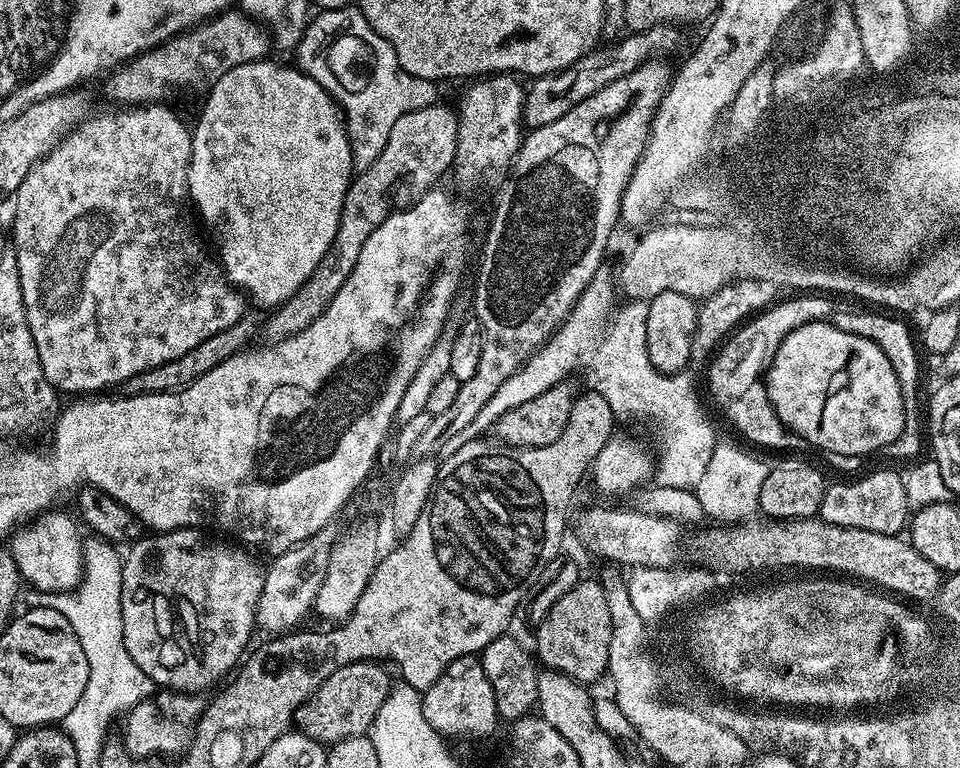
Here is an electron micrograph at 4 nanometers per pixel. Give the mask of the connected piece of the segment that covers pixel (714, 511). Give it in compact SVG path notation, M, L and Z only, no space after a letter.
M717 442L710 454L710 462L706 462L706 470L703 471L702 478L698 478L694 489L705 517L708 520L721 520L722 523L726 524L724 526L736 526L749 518L755 517L752 515L757 515L760 507L758 494L762 494L762 482L766 482L768 469L769 465L767 463L763 464L758 457L751 456L748 452L743 452L738 445Z

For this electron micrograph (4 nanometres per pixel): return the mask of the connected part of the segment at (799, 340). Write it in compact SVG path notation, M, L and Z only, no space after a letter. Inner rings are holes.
M816 320L812 324L798 326L798 330L786 334L782 346L778 346L778 350L774 354L774 362L768 367L766 383L770 402L785 428L789 432L796 433L805 445L813 444L814 447L821 448L824 452L833 452L836 456L868 456L871 452L878 451L879 448L880 451L887 449L888 445L895 442L904 432L904 403L902 402L902 390L898 386L898 378L894 374L894 366L890 366L886 354L882 354L882 350L878 350L878 346L874 346L874 342L870 342L858 334L846 334L846 330L838 330L831 322Z

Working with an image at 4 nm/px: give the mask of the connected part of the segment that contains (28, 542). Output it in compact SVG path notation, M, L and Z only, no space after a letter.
M64 510L46 512L43 518L17 531L10 540L10 551L20 571L21 581L37 592L70 592L84 579L81 525L60 511Z

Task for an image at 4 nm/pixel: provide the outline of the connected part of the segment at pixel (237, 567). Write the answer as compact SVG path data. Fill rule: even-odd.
M175 528L173 532L148 534L136 540L123 557L124 645L130 658L138 662L153 685L177 688L180 692L200 692L210 687L219 676L231 673L241 663L244 647L256 628L256 607L264 585L263 565L252 557L255 555L251 551L232 542L223 544L220 540L211 540L208 536L211 535L199 528Z

